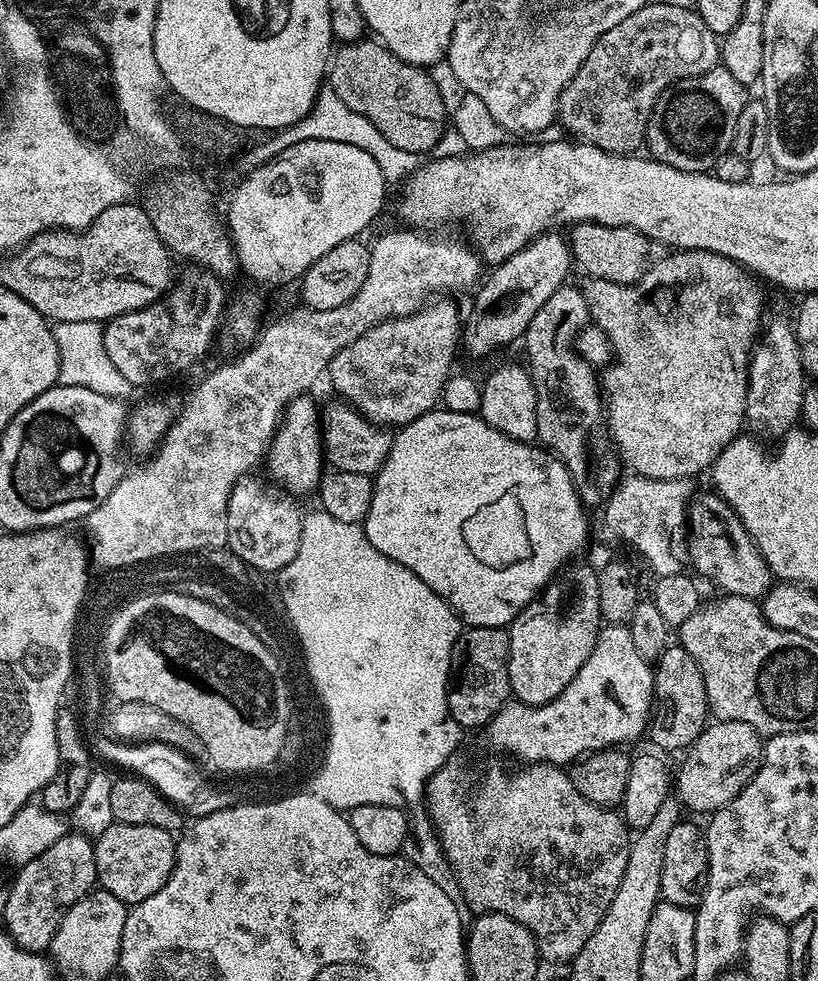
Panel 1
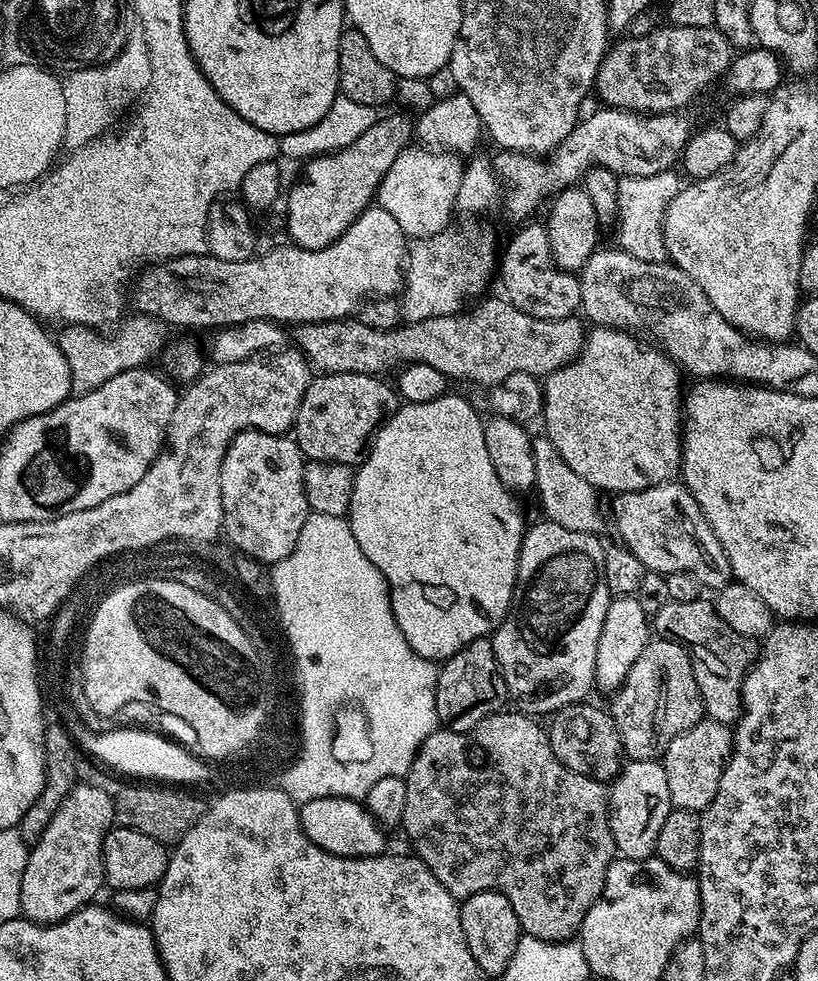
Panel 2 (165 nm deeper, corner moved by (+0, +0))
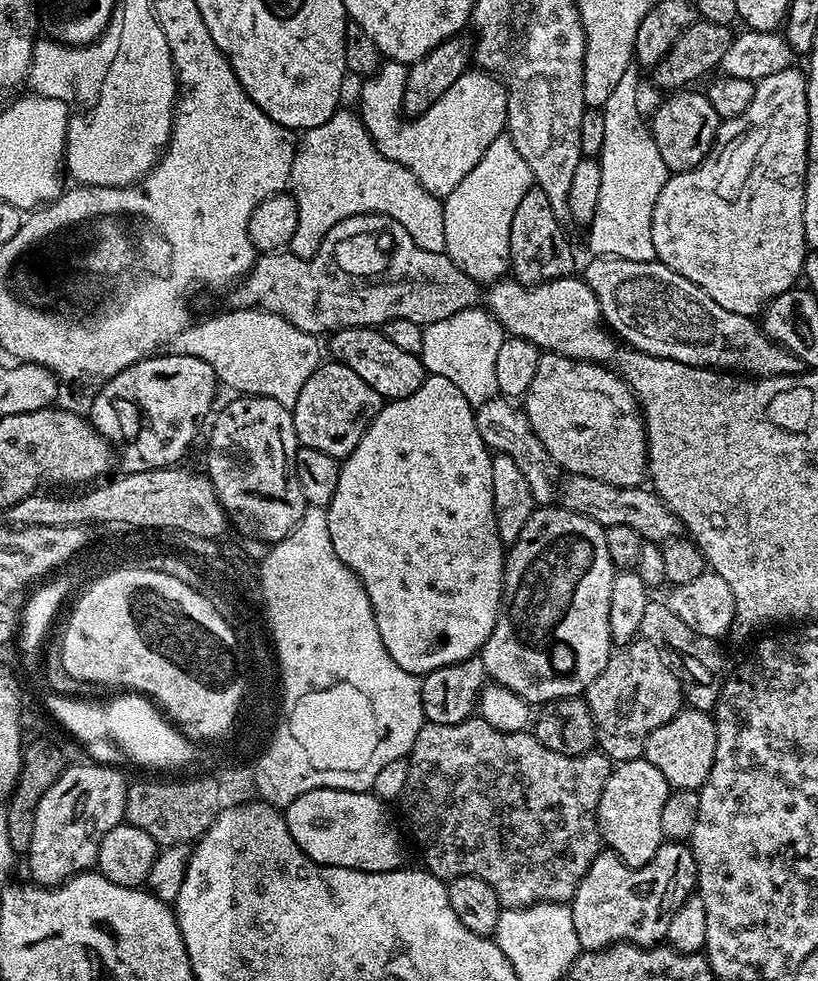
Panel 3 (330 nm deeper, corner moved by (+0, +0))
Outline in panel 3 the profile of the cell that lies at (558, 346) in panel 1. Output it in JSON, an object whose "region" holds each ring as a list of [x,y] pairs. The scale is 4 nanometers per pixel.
{"region":[[[531,187],[526,190],[522,202],[518,202],[518,210],[514,210],[514,222],[510,222],[510,272],[520,284],[544,284],[547,280],[557,280],[563,276],[573,275],[572,244],[564,233],[561,217],[554,214],[554,206],[550,206],[550,198],[541,188]]]}

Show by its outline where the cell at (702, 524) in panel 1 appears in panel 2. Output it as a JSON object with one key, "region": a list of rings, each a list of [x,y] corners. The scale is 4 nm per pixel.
{"region":[[[669,482],[650,486],[641,492],[622,492],[611,497],[612,516],[610,512],[610,524],[616,527],[619,539],[625,548],[628,548],[642,562],[642,566],[649,572],[667,574],[669,572],[689,572],[698,578],[705,589],[719,590],[733,583],[732,567],[722,550],[722,542],[714,534],[710,522],[706,522],[706,514],[694,502],[694,494],[685,488],[683,483]]]}

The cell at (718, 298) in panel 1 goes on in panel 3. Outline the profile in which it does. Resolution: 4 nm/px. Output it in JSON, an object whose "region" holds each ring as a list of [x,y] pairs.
{"region":[[[544,352],[528,392],[522,397],[522,411],[542,446],[546,446],[550,458],[554,458],[556,465],[565,473],[598,478],[598,482],[623,488],[638,488],[645,483],[648,435],[644,432],[644,418],[628,383],[611,368],[588,360],[571,360],[557,352]]]}

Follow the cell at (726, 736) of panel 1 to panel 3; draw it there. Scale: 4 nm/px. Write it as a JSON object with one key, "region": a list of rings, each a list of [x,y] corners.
{"region":[[[687,706],[670,718],[666,726],[658,726],[650,738],[646,738],[643,759],[655,766],[662,778],[666,778],[669,789],[697,791],[710,778],[710,766],[714,766],[714,750],[718,746],[716,721],[709,713]]]}

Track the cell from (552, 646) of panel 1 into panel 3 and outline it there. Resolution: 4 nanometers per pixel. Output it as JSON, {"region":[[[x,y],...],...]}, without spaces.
{"region":[[[540,506],[530,514],[526,526],[522,526],[522,534],[518,534],[516,541],[507,549],[504,561],[504,596],[500,599],[500,613],[494,630],[483,646],[482,659],[493,681],[496,679],[502,687],[508,688],[504,690],[511,695],[521,696],[529,705],[543,706],[549,702],[579,697],[587,693],[590,682],[594,682],[594,678],[598,678],[598,674],[606,670],[608,657],[614,651],[610,638],[610,586],[614,582],[617,569],[612,567],[610,550],[606,550],[604,529],[604,525],[597,520],[591,520],[582,514],[574,514],[563,506]]]}

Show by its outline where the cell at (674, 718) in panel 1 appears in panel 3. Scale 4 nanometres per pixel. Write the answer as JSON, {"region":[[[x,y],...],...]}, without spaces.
{"region":[[[637,638],[630,644],[617,647],[608,657],[606,670],[590,682],[586,699],[596,727],[596,748],[609,760],[641,759],[646,738],[650,738],[658,726],[666,726],[666,722],[685,707],[684,684],[677,669],[672,669],[664,661],[664,656],[665,653],[655,644]]]}

